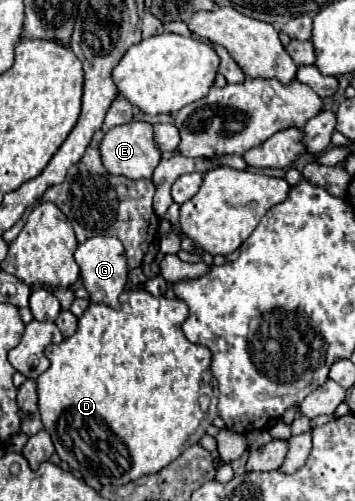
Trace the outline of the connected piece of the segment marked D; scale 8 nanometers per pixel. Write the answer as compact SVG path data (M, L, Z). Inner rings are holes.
M130 289L120 295L118 311L110 309L108 305L102 305L102 303L92 303L86 309L86 313L78 319L78 329L72 337L64 339L58 345L49 345L45 349L45 355L50 359L50 367L36 379L38 381L38 409L40 409L44 429L50 433L58 457L62 461L66 461L70 465L70 469L80 471L82 475L88 475L88 477L96 477L102 485L124 485L124 483L130 483L142 475L158 473L162 467L166 467L168 463L178 459L184 449L188 449L190 445L200 441L200 437L206 433L206 427L212 425L214 417L218 415L218 411L216 411L218 383L214 381L214 375L210 371L210 361L212 361L210 349L190 343L180 329L180 325L186 321L186 317L188 317L188 305L184 301L168 299L168 297L154 297L144 289ZM202 397L210 399L206 409L202 409L202 403L200 403Z

